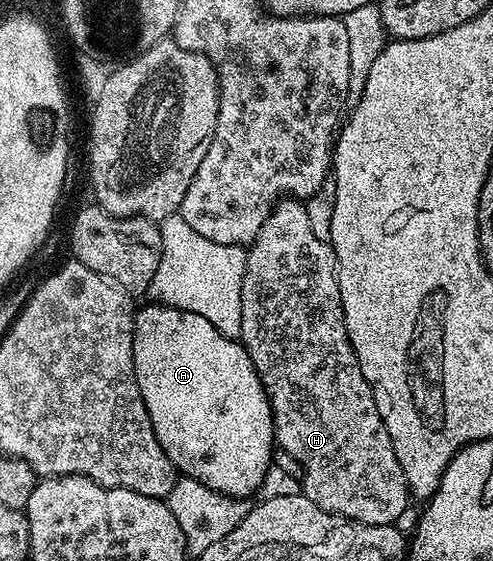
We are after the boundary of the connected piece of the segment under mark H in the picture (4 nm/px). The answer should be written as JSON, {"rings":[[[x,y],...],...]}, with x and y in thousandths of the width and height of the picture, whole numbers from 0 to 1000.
{"rings":[[[572,355],[554,367],[554,376],[525,405],[525,419],[517,419],[513,435],[503,439],[497,453],[497,488],[493,490],[493,576],[489,578],[487,610],[497,617],[501,633],[525,668],[529,686],[546,708],[546,725],[554,734],[554,777],[564,802],[570,800],[594,822],[611,827],[606,856],[615,882],[665,914],[702,922],[746,936],[793,936],[811,930],[822,906],[834,895],[834,881],[826,868],[826,854],[817,854],[817,832],[809,832],[809,818],[801,818],[801,797],[793,797],[793,775],[785,775],[785,761],[777,761],[777,747],[769,740],[769,725],[761,718],[761,704],[753,690],[736,676],[736,661],[724,645],[720,626],[712,619],[712,604],[704,597],[704,583],[696,569],[696,547],[684,503],[684,463],[675,453],[675,439],[665,430],[647,426],[639,412],[631,412],[631,390],[625,371],[609,357]]]}

